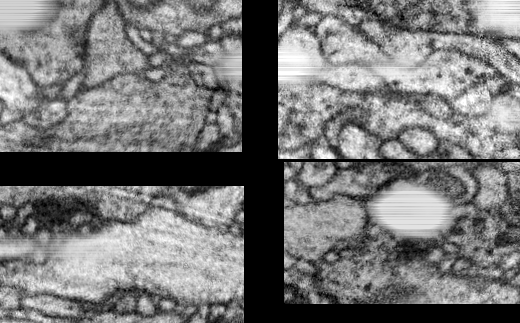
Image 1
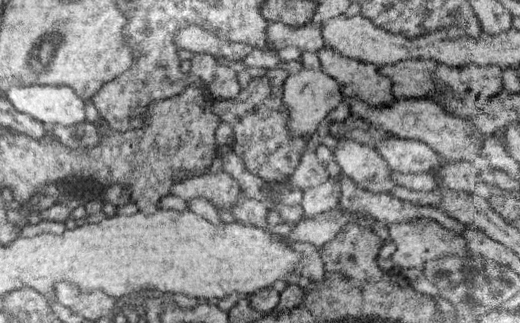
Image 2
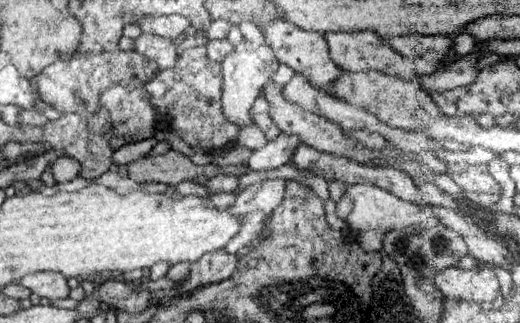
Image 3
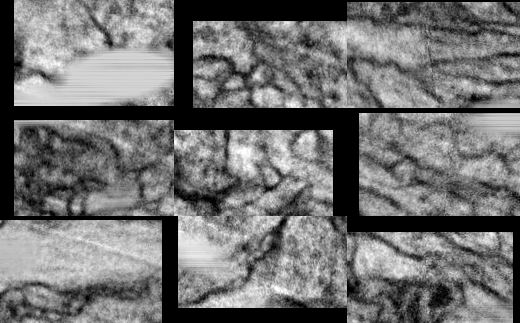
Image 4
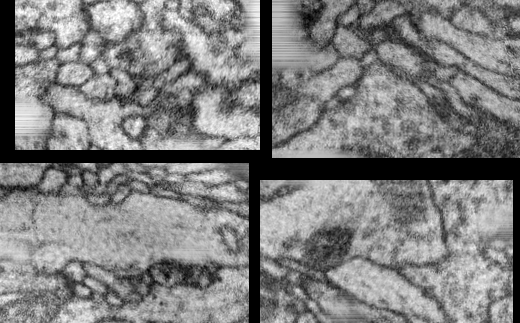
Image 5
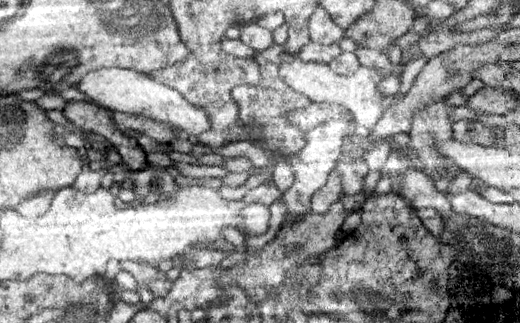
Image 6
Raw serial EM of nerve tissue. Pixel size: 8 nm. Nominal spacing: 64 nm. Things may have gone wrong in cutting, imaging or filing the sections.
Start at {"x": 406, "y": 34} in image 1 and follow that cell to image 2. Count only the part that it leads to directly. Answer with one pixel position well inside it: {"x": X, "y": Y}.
{"x": 410, "y": 78}

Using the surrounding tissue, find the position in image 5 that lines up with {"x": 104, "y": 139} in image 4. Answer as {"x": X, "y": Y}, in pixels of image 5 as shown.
{"x": 417, "y": 312}

